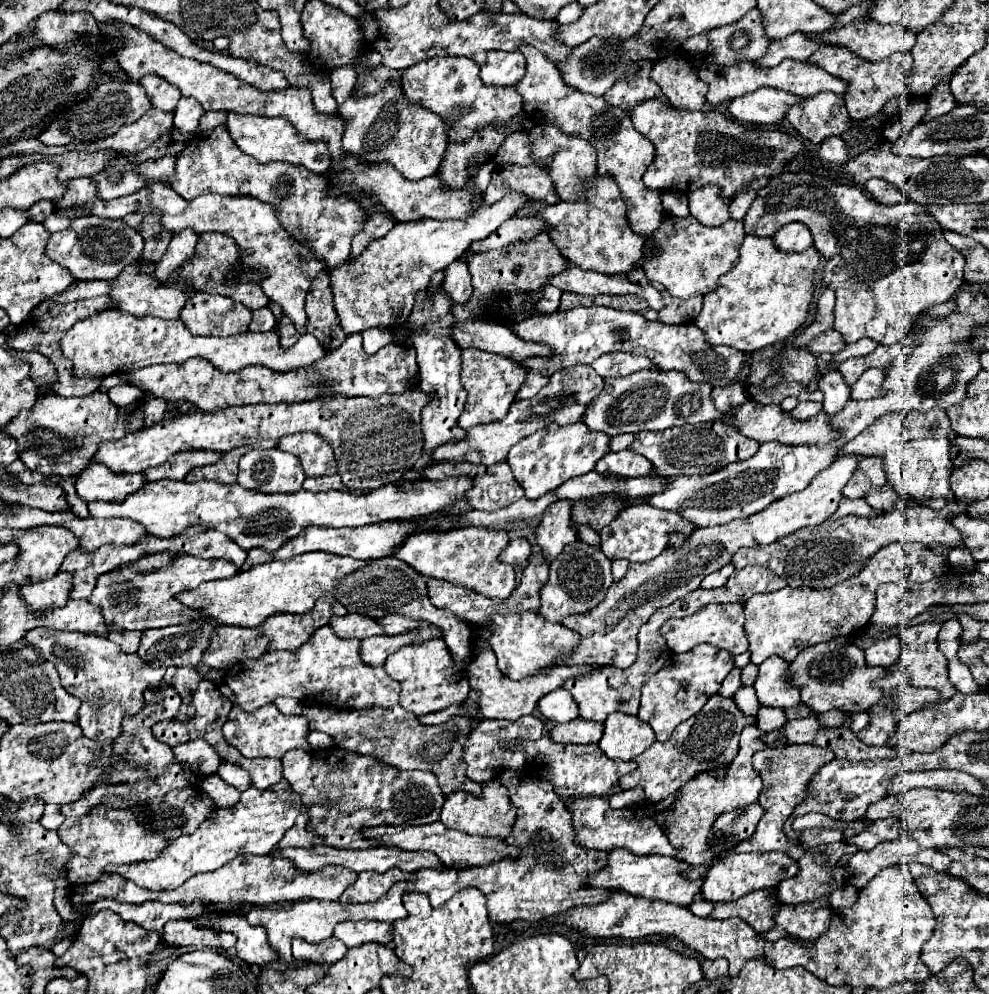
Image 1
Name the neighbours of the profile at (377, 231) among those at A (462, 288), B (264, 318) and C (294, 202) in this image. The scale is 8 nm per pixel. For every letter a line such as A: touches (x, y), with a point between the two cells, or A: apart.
A: apart
B: apart
C: touches (357, 234)

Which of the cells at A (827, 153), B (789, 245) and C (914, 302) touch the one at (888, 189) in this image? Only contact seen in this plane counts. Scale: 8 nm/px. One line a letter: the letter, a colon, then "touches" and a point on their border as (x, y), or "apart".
A: apart
B: apart
C: touches (888, 204)

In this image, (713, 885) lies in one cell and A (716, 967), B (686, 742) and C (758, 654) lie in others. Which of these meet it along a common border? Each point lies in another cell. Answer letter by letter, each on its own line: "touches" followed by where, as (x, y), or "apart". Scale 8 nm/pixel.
A: apart
B: apart
C: apart

